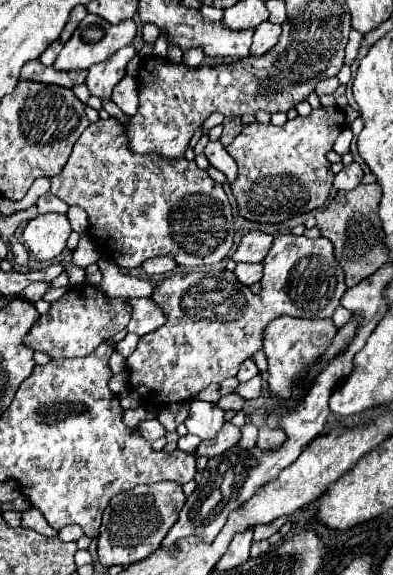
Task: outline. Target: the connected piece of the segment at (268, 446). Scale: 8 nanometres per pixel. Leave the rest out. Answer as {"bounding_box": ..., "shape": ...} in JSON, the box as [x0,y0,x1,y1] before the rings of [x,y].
{"bounding_box":[258,426,284,450],"shape":[[[260,426],[258,428],[258,446],[264,450],[274,450],[280,448],[284,444],[284,432],[280,428],[268,428],[268,426]]]}

